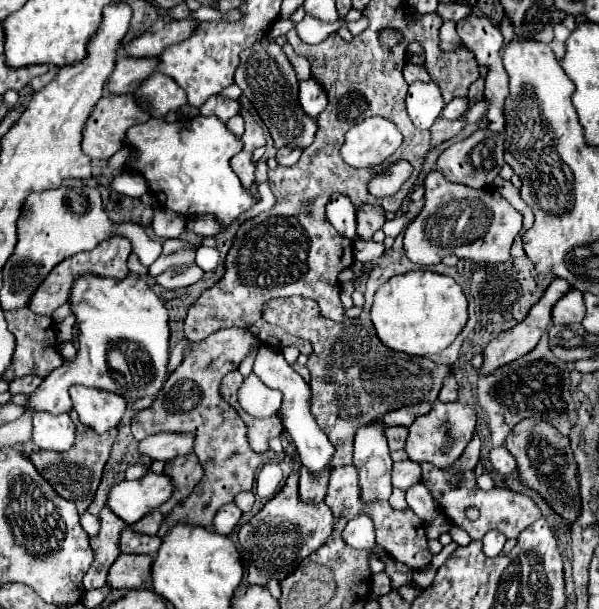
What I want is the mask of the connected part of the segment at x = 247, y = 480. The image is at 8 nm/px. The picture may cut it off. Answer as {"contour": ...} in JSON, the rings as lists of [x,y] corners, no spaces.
{"contour":[[[231,327],[221,329],[219,333],[209,335],[205,341],[191,343],[183,353],[183,363],[169,375],[161,393],[157,393],[151,407],[141,409],[133,415],[131,431],[137,441],[167,431],[167,433],[193,433],[194,452],[205,469],[205,475],[189,497],[175,505],[175,509],[161,523],[157,537],[163,537],[177,523],[193,523],[193,525],[213,525],[213,517],[217,509],[225,503],[231,503],[237,493],[251,491],[255,485],[255,473],[267,461],[277,461],[281,453],[255,453],[247,443],[247,429],[237,411],[225,403],[219,395],[221,379],[239,367],[239,363],[249,355],[257,339],[249,329]]]}

